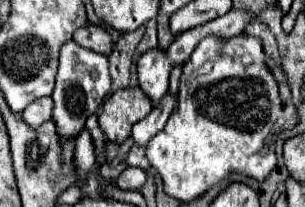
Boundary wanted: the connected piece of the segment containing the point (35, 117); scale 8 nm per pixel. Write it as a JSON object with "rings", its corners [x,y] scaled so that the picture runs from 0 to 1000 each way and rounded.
{"rings":[[[148,464],[148,473],[128,473],[128,483],[102,493],[69,541],[69,580],[89,609],[134,609],[154,580],[167,580],[167,551],[174,551],[174,483],[167,483],[167,464]]]}

